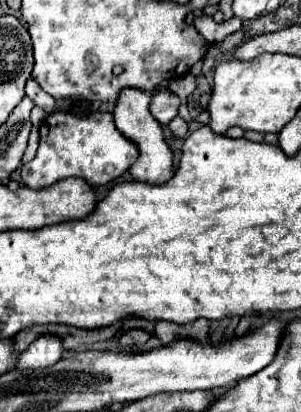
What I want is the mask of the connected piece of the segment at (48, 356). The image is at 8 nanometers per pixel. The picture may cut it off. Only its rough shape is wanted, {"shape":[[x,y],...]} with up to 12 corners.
{"shape":[[38,336],[16,370],[46,368],[62,358],[56,336]]}

